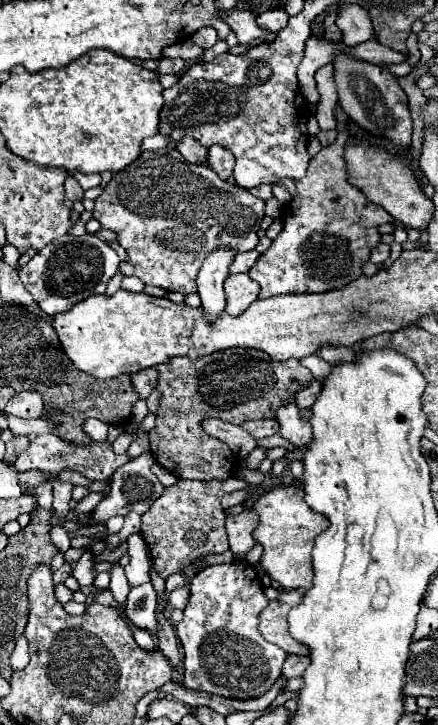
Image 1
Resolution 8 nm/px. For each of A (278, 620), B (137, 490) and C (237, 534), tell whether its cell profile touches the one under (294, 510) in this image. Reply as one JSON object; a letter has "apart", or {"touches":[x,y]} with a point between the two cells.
{"A":{"touches":[294,589]},"B":"apart","C":{"touches":[257,525]}}

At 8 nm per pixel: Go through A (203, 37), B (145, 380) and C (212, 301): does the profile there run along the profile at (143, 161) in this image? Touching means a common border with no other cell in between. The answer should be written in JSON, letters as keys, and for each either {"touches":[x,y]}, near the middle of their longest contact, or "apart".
{"A":"apart","B":"apart","C":{"touches":[206,258]}}

